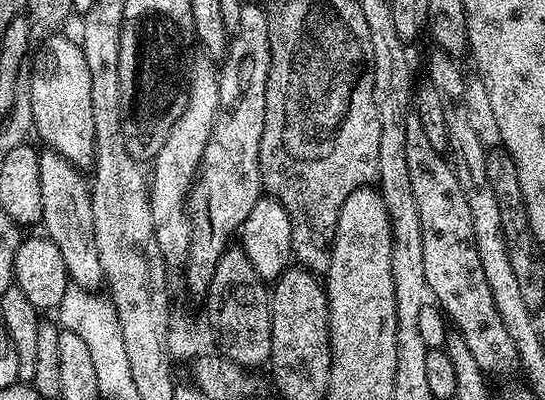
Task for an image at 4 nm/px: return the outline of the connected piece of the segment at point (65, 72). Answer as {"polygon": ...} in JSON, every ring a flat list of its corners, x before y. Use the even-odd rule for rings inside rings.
{"polygon":[[64,33,49,36,39,44,40,52,32,66,33,81,33,123,35,134,45,139,51,150,66,157,77,169,91,168,96,154,96,138,94,137,94,121,90,109,90,69,86,65,86,57,80,52,79,42,75,38,67,39]]}

